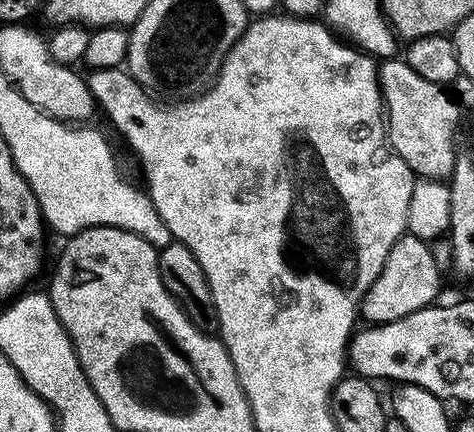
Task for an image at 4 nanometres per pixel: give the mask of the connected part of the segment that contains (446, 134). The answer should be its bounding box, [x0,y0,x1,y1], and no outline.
[378,59,458,178]

